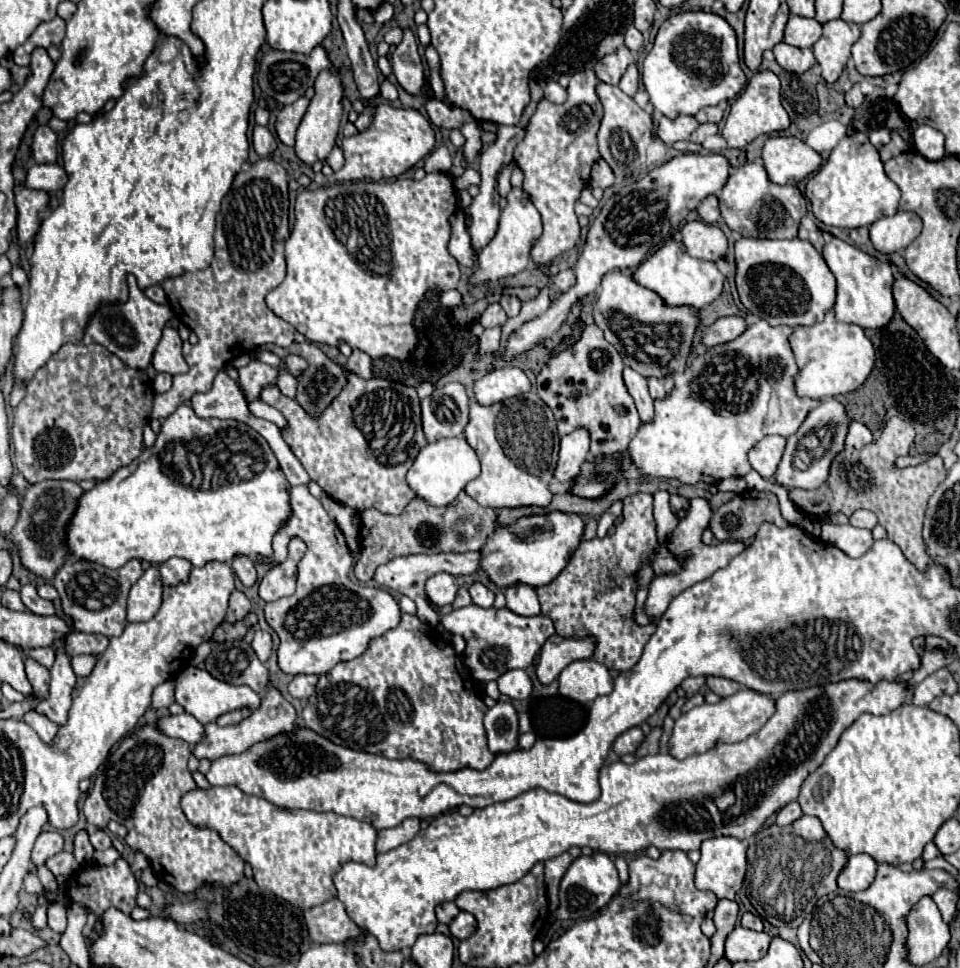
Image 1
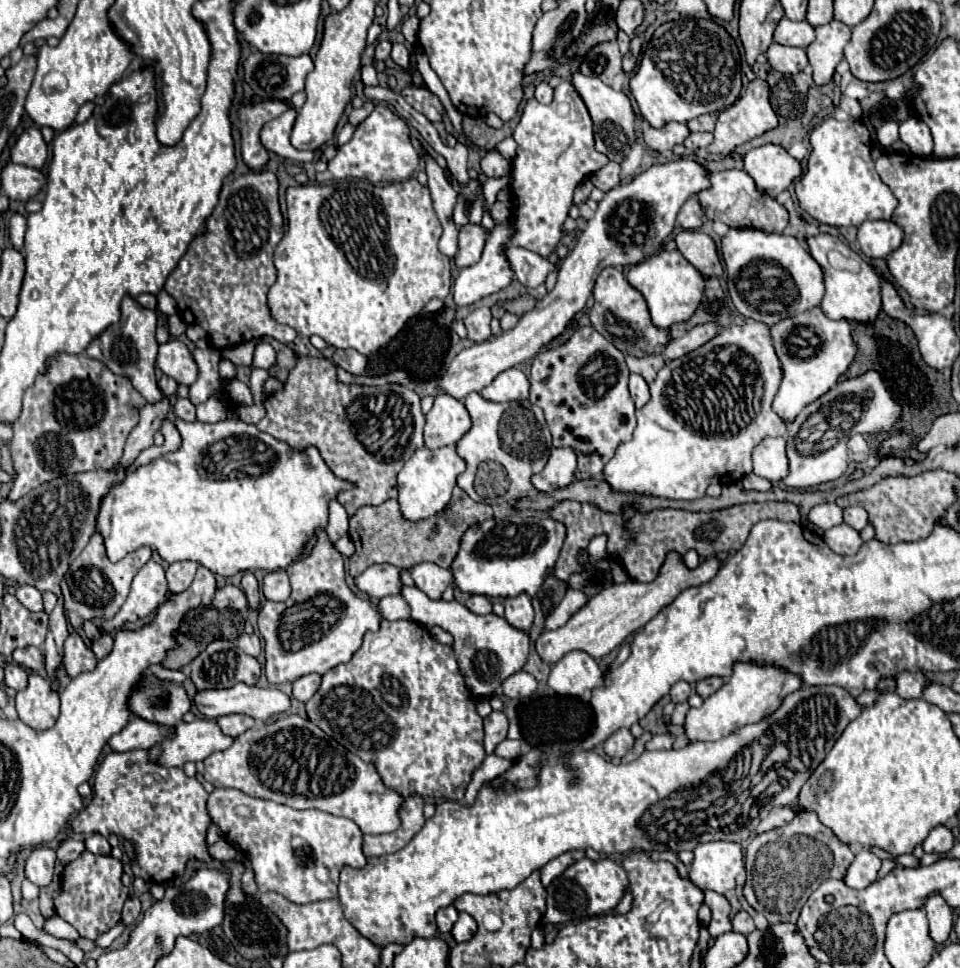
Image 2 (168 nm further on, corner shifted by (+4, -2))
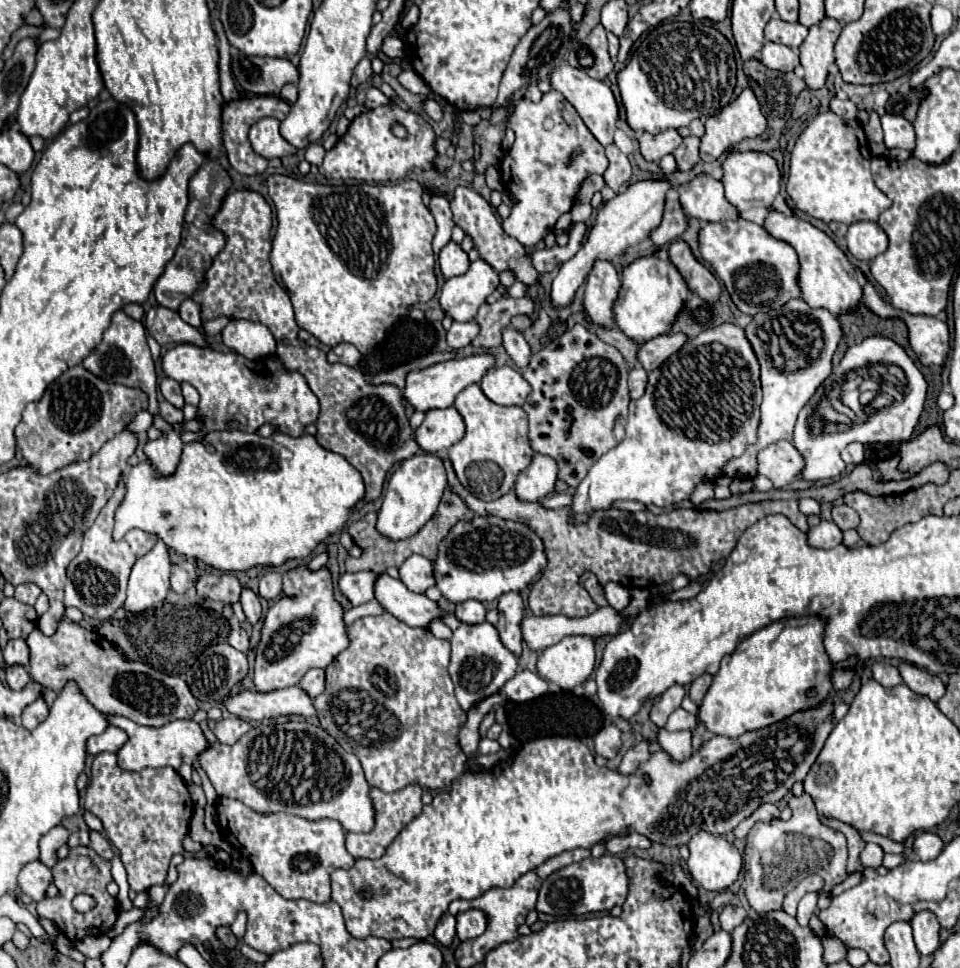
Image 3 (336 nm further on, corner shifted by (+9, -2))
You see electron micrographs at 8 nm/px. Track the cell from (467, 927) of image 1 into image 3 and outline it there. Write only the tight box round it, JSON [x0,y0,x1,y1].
[456,909,488,941]

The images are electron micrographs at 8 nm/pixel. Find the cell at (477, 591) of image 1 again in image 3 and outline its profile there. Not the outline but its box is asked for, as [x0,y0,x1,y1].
[454,601,486,625]

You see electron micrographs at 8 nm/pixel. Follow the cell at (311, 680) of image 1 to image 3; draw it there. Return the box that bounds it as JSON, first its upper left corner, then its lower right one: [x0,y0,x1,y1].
[300,669,326,697]

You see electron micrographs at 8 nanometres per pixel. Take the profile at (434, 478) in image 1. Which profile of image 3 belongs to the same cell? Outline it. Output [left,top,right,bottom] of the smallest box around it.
[376,453,446,541]

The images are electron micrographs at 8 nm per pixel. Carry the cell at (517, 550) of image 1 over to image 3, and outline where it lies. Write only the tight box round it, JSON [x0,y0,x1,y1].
[434,515,546,603]

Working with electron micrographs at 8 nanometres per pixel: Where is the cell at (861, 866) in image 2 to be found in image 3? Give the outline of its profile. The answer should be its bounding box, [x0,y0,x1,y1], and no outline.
[860,843,884,869]

